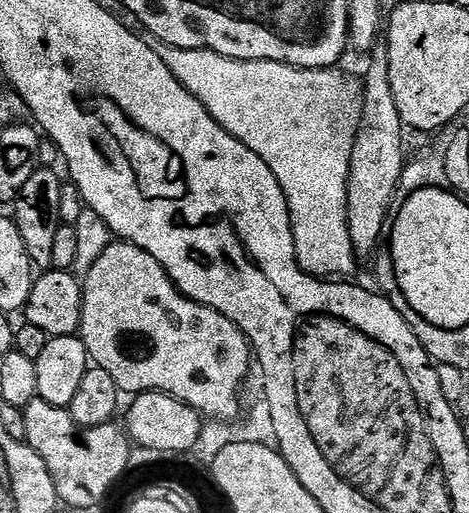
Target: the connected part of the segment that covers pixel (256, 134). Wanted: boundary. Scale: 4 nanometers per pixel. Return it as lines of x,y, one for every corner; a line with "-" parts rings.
145,33
143,39
147,43
147,47
151,47
151,51
155,51
155,55
159,55
159,59
163,59
163,63
167,63
171,75
175,75
175,79
179,79
182,87
191,95
195,95
195,99
199,99
199,103
203,103
203,107
213,116
215,123
219,123
219,127
223,127
223,131
227,131
235,139
239,139
239,143
243,143
243,147
251,147
251,151
255,151
255,155
259,155
259,159
263,159
263,163
267,163
267,167
271,167
271,175
275,175
275,179
279,179
279,187
283,187
283,195
287,199
298,267
304,273
309,273
318,279
345,279
348,278
345,277
348,273
355,272
357,263
359,263
359,257
353,250
351,234
348,230
347,185
352,147
355,143
357,128
361,121
362,82
358,78
356,81
355,78
348,77
341,70
341,67
331,69
300,69
294,65
275,63
274,61
240,61
239,59
224,57
210,49
180,49
179,47
171,47
150,33

